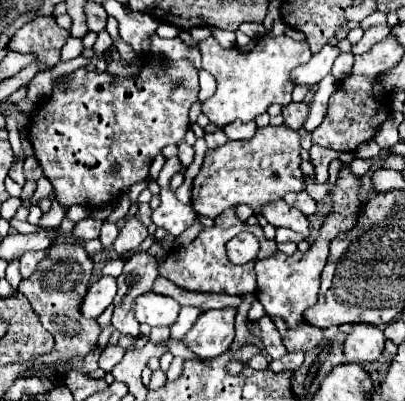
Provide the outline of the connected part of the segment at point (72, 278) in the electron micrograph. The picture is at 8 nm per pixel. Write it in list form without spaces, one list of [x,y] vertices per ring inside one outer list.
[[[61,243],[49,247],[49,257],[29,279],[19,283],[19,291],[31,301],[43,327],[47,327],[55,337],[55,347],[49,355],[43,357],[45,367],[37,371],[35,377],[61,381],[71,371],[71,359],[85,357],[97,347],[101,327],[97,319],[83,319],[83,313],[79,311],[79,303],[83,303],[83,295],[91,283],[91,271],[93,261],[81,243]]]

